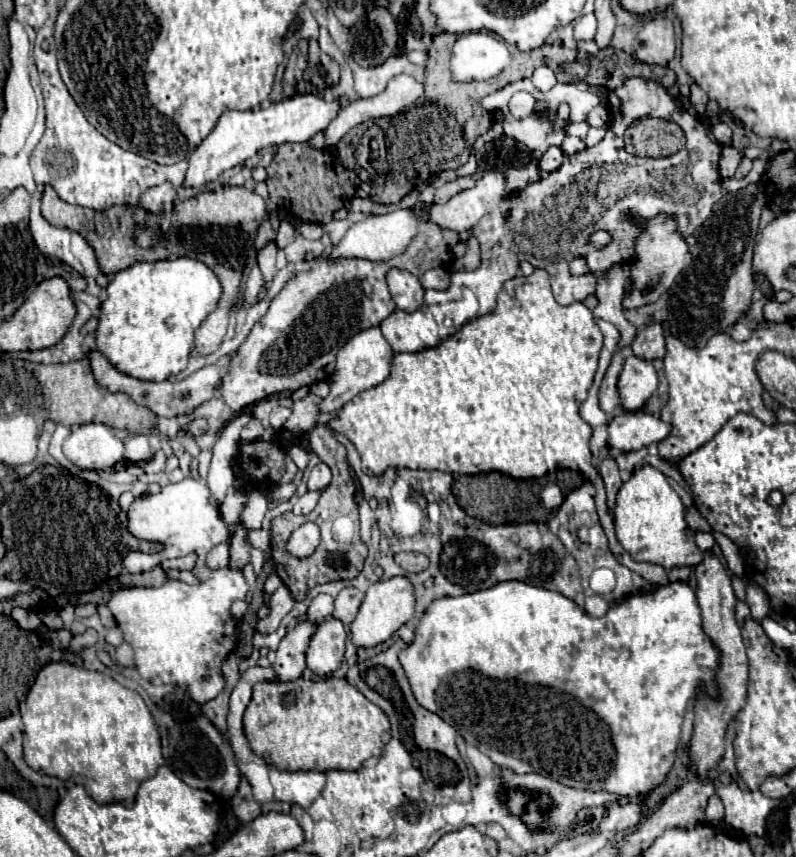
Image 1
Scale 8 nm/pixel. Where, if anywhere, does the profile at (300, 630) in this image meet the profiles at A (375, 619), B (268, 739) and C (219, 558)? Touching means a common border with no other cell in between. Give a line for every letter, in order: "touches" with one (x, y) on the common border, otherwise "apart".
A: apart
B: touches (290, 680)
C: apart

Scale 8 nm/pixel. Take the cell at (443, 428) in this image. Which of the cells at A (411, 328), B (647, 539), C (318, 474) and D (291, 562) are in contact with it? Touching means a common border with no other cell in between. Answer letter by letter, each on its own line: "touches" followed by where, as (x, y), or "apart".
A: touches (425, 347)
B: touches (627, 550)
C: apart
D: touches (330, 429)

